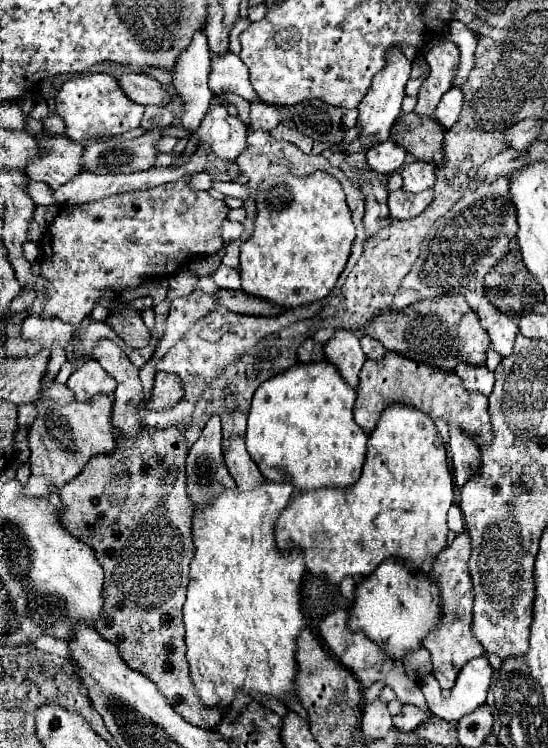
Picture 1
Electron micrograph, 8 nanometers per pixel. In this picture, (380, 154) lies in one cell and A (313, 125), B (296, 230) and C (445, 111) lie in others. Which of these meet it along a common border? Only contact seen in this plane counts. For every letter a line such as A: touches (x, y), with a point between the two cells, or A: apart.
A: apart
B: apart
C: apart

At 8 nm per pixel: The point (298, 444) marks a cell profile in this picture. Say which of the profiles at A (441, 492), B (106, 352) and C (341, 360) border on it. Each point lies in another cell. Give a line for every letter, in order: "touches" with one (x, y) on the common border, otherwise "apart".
A: touches (341, 487)
B: apart
C: touches (340, 374)

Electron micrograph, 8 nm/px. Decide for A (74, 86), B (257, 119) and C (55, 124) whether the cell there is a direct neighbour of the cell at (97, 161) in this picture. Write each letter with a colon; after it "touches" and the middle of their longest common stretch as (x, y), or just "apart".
A: touches (102, 138)
B: apart
C: apart

